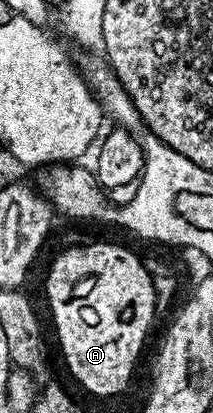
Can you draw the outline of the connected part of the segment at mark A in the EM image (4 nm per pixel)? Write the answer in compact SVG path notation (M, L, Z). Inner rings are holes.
M75 245L72 249L67 249L64 253L59 253L55 257L55 262L51 265L51 270L47 273L47 297L51 300L51 317L55 320L55 333L59 336L59 345L63 348L63 361L67 364L67 369L92 393L95 397L115 397L131 381L131 376L135 373L135 364L139 361L139 356L143 353L143 344L147 341L147 332L151 329L151 324L157 321L157 302L153 283L149 279L149 271L144 258L138 257L131 249L126 249L123 245Z

